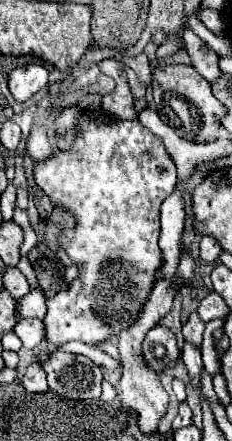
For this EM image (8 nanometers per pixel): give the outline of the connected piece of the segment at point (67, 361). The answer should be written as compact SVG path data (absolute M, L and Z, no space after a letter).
M55 349L39 363L47 373L49 389L67 399L99 399L103 369L85 355Z

